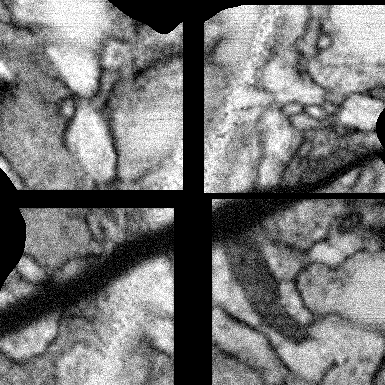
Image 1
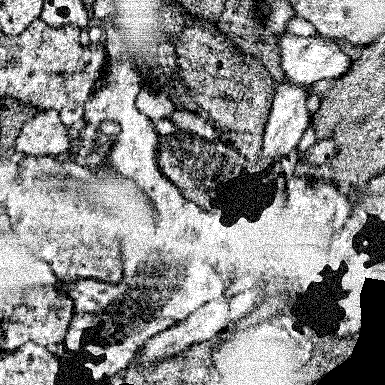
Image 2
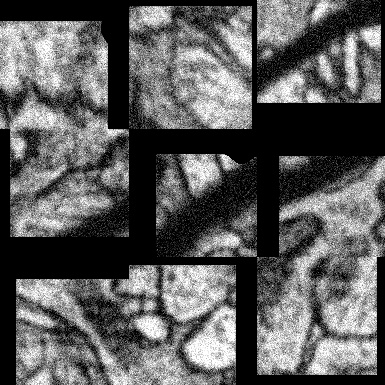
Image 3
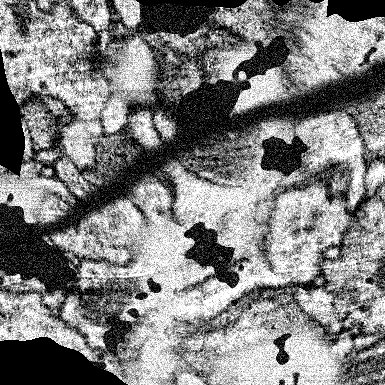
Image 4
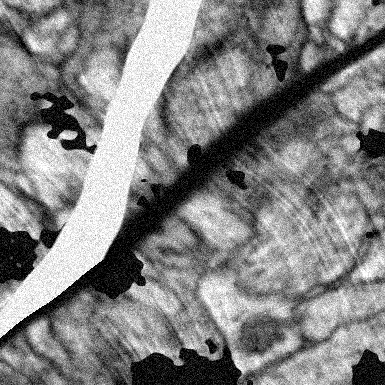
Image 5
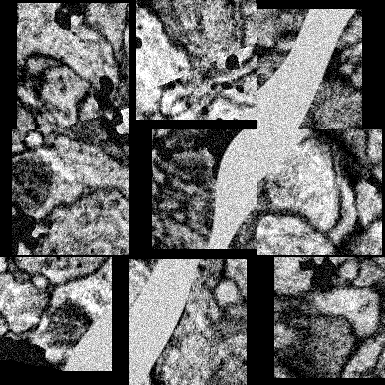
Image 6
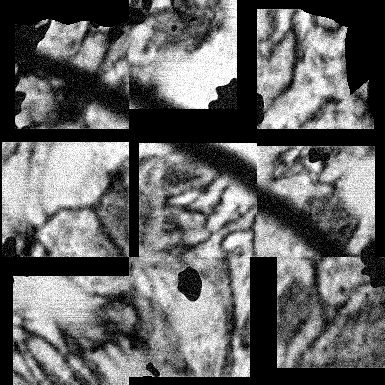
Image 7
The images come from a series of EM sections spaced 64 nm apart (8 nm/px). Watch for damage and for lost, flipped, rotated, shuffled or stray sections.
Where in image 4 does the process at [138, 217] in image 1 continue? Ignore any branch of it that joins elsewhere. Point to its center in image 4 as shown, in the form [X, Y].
[220, 151]

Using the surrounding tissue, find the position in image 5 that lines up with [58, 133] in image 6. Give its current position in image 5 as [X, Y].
[337, 118]

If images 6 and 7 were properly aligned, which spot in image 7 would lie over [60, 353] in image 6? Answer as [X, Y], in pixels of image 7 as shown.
[295, 340]

